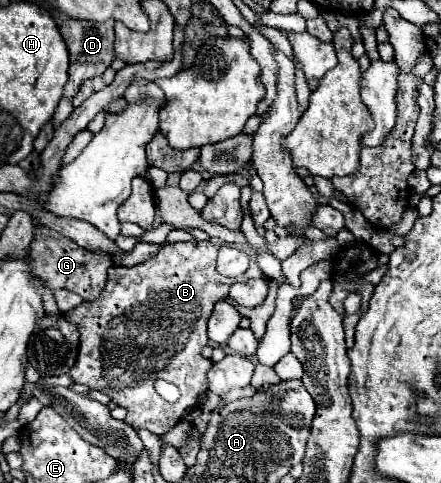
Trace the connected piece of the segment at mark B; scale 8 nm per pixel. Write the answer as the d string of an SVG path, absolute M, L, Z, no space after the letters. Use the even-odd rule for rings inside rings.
M220 239L200 241L200 243L172 243L166 245L152 259L134 267L110 267L108 281L102 295L92 303L82 303L64 317L74 323L80 331L80 349L74 367L68 371L74 383L82 383L88 389L106 393L118 407L128 411L126 425L134 429L148 429L150 433L164 435L170 431L184 413L192 411L200 403L200 395L208 391L206 373L212 367L210 359L200 355L202 347L208 343L206 323L212 307L228 295L234 279L222 277L216 271L216 255L222 247ZM166 379L178 385L182 397L176 403L164 401L156 389L154 381Z

